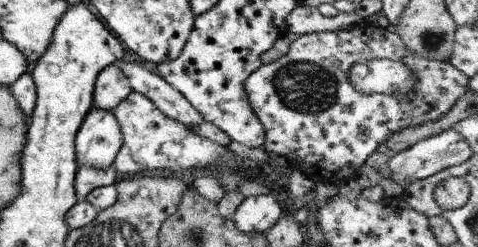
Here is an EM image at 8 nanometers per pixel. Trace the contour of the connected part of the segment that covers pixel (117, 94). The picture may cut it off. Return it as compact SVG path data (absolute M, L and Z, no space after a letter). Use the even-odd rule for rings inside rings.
M112 63L98 75L93 106L112 111L132 92L127 76L118 65Z

